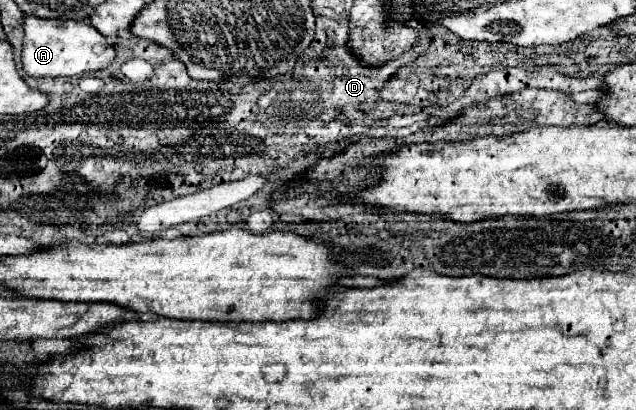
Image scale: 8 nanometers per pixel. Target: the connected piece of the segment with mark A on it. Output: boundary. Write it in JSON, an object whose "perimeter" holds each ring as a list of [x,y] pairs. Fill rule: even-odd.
{"perimeter":[[[23,16],[23,52],[21,66],[29,76],[79,76],[107,68],[115,58],[115,48],[107,44],[91,24],[77,20],[49,20]]]}

